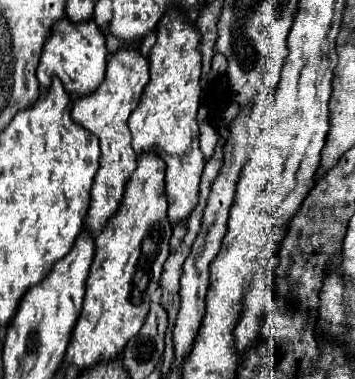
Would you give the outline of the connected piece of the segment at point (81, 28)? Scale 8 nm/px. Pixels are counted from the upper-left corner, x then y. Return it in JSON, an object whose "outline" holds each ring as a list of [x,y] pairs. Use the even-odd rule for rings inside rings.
{"outline":[[[64,17],[54,25],[50,39],[46,41],[46,47],[40,57],[40,65],[36,69],[36,77],[40,81],[40,87],[48,89],[52,85],[52,77],[58,75],[64,83],[64,89],[72,97],[84,97],[104,81],[106,57],[108,57],[108,51],[104,45],[104,35],[98,31],[92,19],[74,25]]]}

